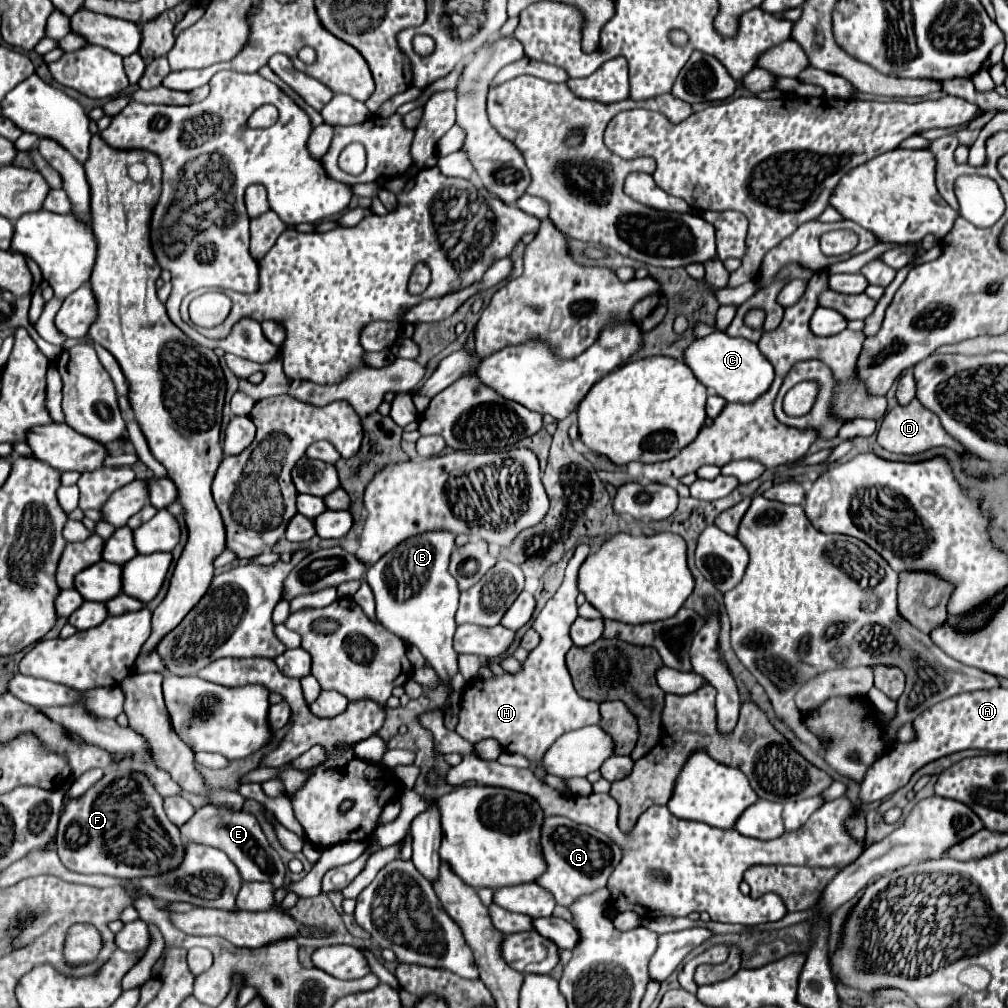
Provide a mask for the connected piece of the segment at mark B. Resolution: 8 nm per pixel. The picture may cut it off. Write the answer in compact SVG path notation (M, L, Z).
M449 531L419 533L415 537L401 541L401 545L385 553L375 565L367 569L367 583L373 589L377 603L377 621L397 637L403 637L411 645L415 645L425 657L425 661L435 669L439 679L445 681L447 685L451 675L457 673L457 653L453 649L453 633L455 633L455 611L459 605L459 589L457 589L457 581L447 571L449 555L453 549L455 549L455 533Z

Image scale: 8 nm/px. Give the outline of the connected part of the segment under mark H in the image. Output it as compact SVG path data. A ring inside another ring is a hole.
M589 543L577 545L565 569L563 585L533 621L533 629L539 633L541 641L533 651L529 651L529 657L525 663L521 663L521 669L517 673L493 675L493 681L473 679L467 683L461 695L461 711L455 731L469 743L479 743L481 739L493 737L505 751L521 753L533 763L539 763L545 749L549 749L557 737L585 725L597 725L601 721L599 705L595 701L583 699L573 689L571 675L565 667L565 653L573 647L573 641L569 639L569 627L577 617L577 569L589 551Z

